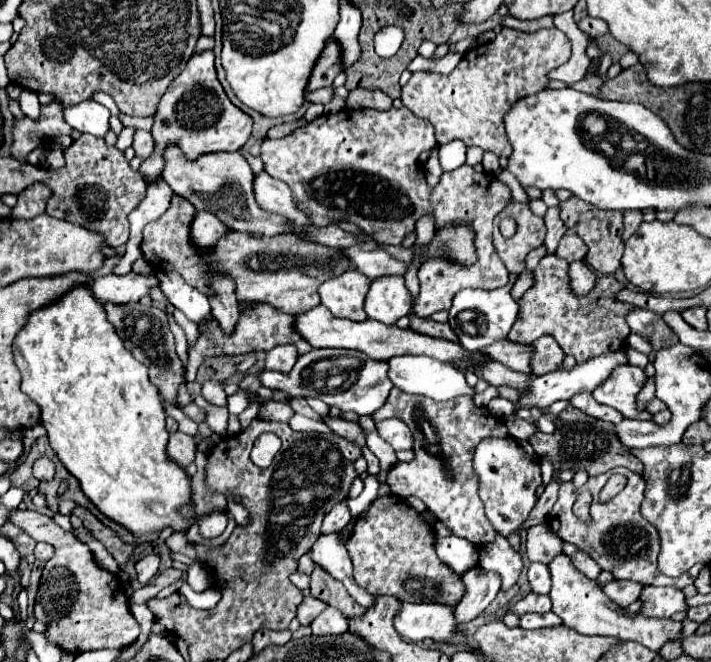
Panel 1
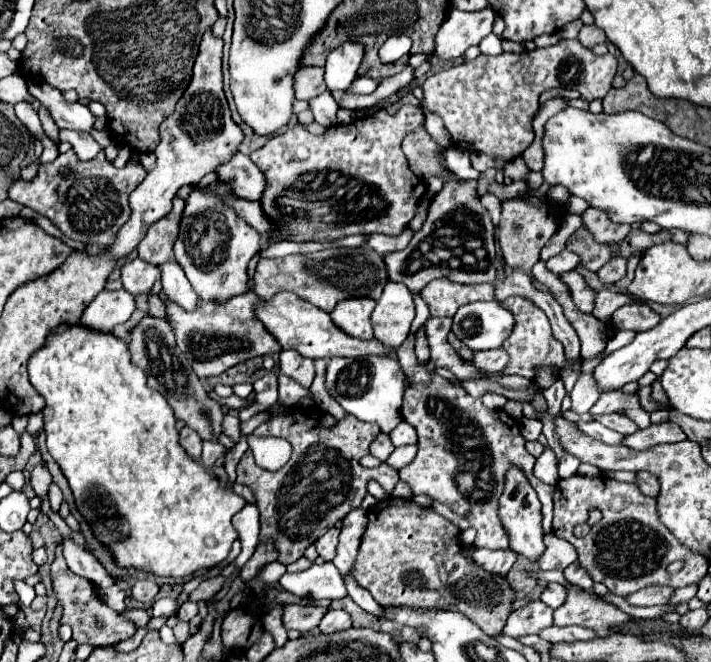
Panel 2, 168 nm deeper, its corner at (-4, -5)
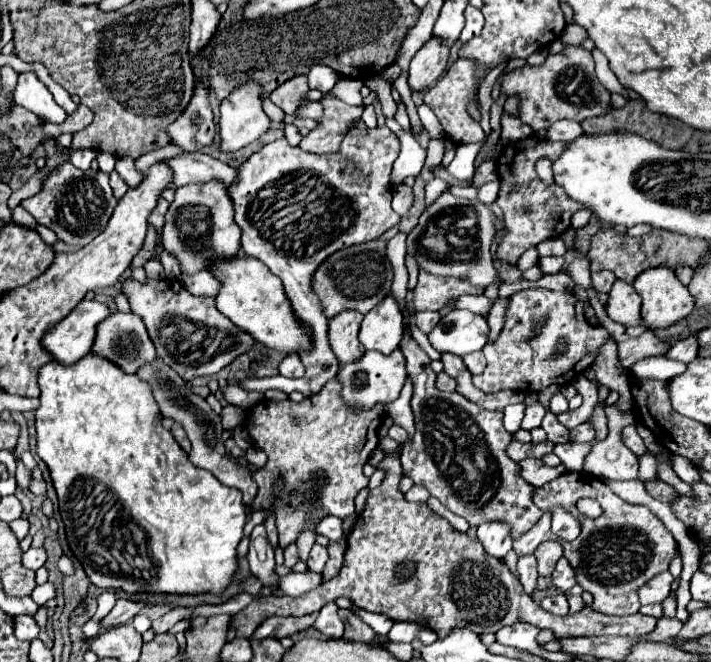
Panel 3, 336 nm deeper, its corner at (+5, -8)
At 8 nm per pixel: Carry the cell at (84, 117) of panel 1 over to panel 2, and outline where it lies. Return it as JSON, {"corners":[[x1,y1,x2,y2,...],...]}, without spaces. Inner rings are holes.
{"corners":[[27,82,27,90,33,98,47,108,51,118,59,128,89,132,93,128,95,116,81,102,67,102,61,92,47,82]]}

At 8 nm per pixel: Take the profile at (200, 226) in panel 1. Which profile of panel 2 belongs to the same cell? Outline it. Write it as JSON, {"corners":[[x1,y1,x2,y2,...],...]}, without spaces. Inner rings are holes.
{"corners":[[193,190,185,200,185,210,175,240,175,260,199,298,225,302,233,294,247,292,249,260,261,250,259,232,249,226,225,200,213,192]]}

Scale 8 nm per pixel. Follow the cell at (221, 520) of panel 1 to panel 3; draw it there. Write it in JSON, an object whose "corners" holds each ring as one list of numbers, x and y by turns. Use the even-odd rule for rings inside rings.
{"corners":[[88,353,86,357,82,357,80,361,76,361,72,365,48,361,38,371,38,385,40,385,40,407,36,409,38,455,50,469,50,477,52,477,52,483,54,483,56,493,58,493,60,515,62,515,62,521,66,527,70,549,74,551,78,561,82,561,84,571,88,573,90,581,100,589,124,589,128,593,138,593,138,591,146,591,146,593,204,593,204,591,214,591,214,593,220,593,230,583,230,579,238,567,236,547,242,539,242,527,246,523,240,491,222,485,212,473,208,473,200,467,194,467,190,463,188,455,180,449,180,445,174,441,170,431,162,427,162,413,156,405,156,399,152,395,150,385,140,381,136,375,124,373,118,365,112,365,112,361,104,361,102,357,96,357,94,353],[92,511,104,511,104,535,100,533,98,539,92,541,92,545,96,549,90,549,88,539,86,539,86,535,98,527,98,523,96,523,98,517,90,517],[98,547,102,547,104,557,96,553]]}

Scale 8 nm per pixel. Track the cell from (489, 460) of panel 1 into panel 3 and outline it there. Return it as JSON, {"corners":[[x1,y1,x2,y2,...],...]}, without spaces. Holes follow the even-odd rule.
{"corners":[[522,555,518,557,518,579,524,587,524,591,528,595,532,595,536,591,536,579,538,579,538,573,536,573,536,557,534,555]]}

